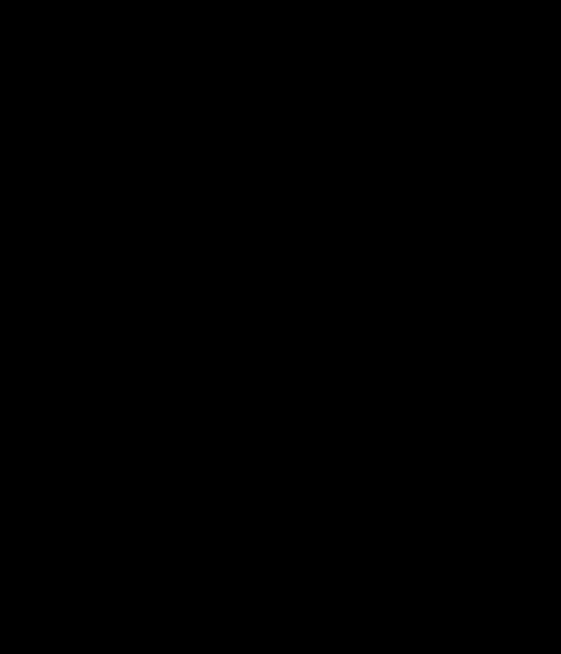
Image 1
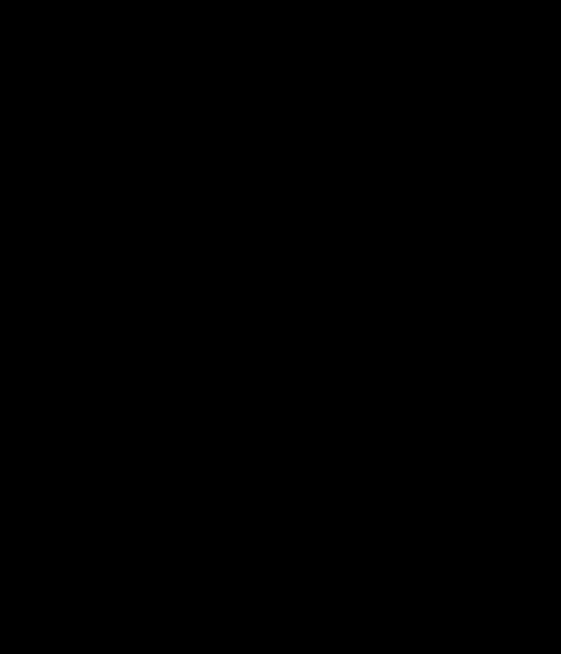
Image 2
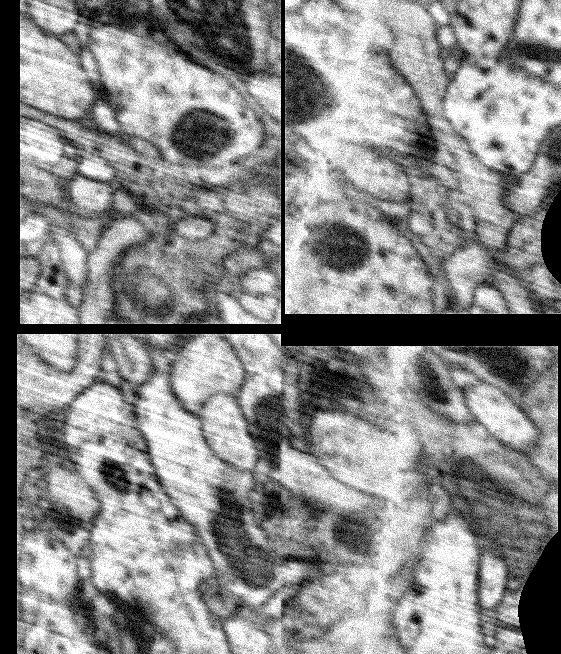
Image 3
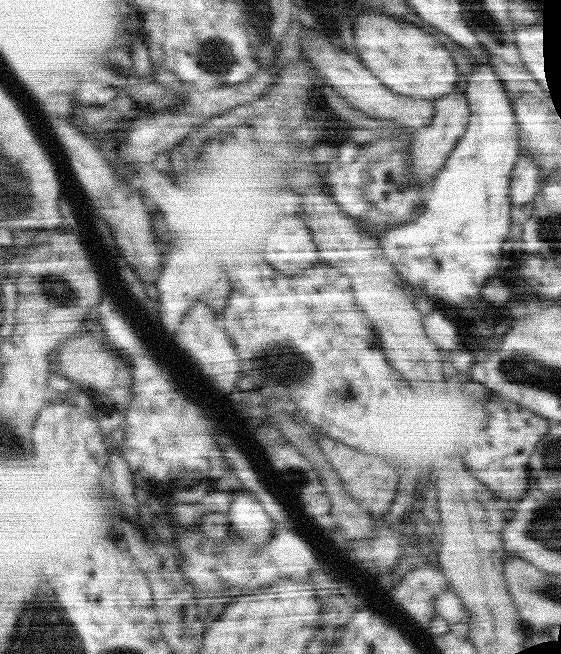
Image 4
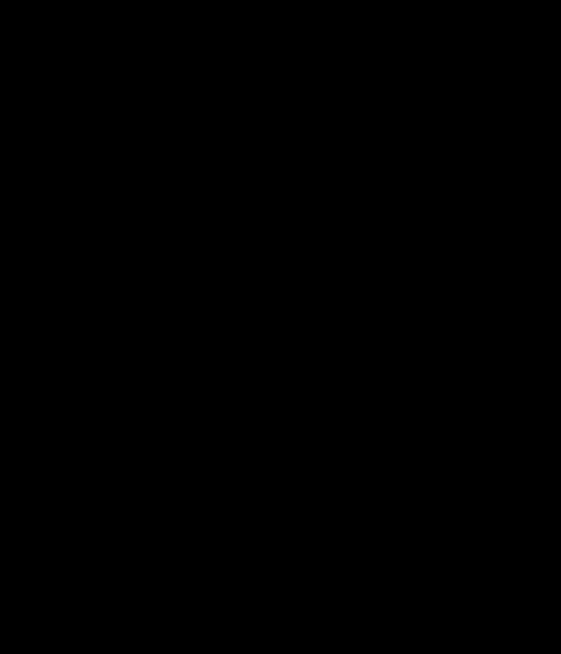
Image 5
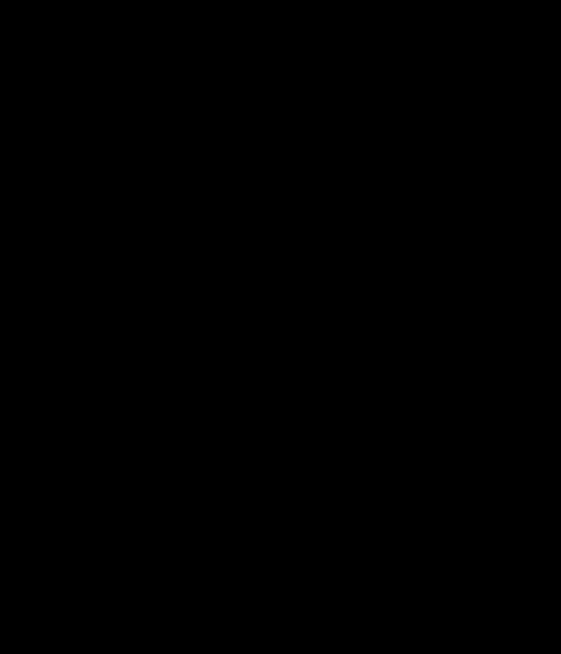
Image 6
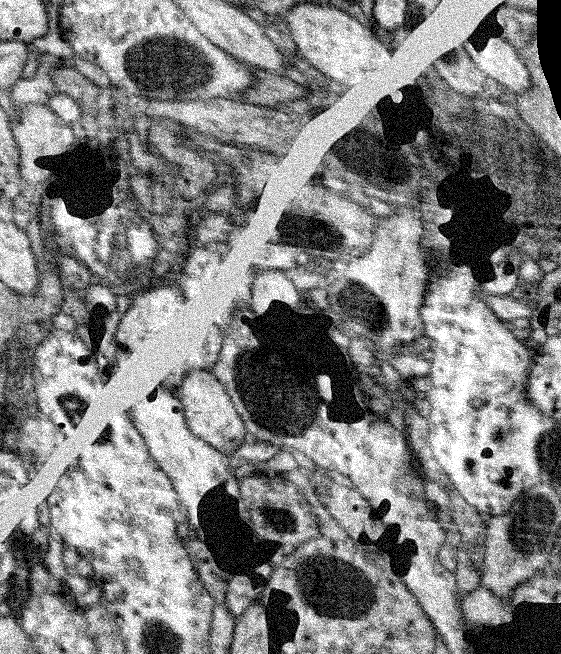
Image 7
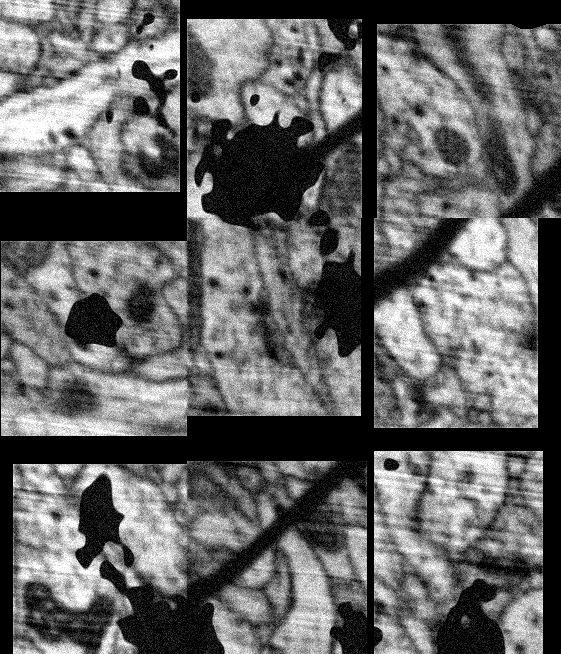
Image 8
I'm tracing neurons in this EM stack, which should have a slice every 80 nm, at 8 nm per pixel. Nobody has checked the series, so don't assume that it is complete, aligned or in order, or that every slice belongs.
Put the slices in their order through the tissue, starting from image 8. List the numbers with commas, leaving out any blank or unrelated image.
8, 4, 3, 7

